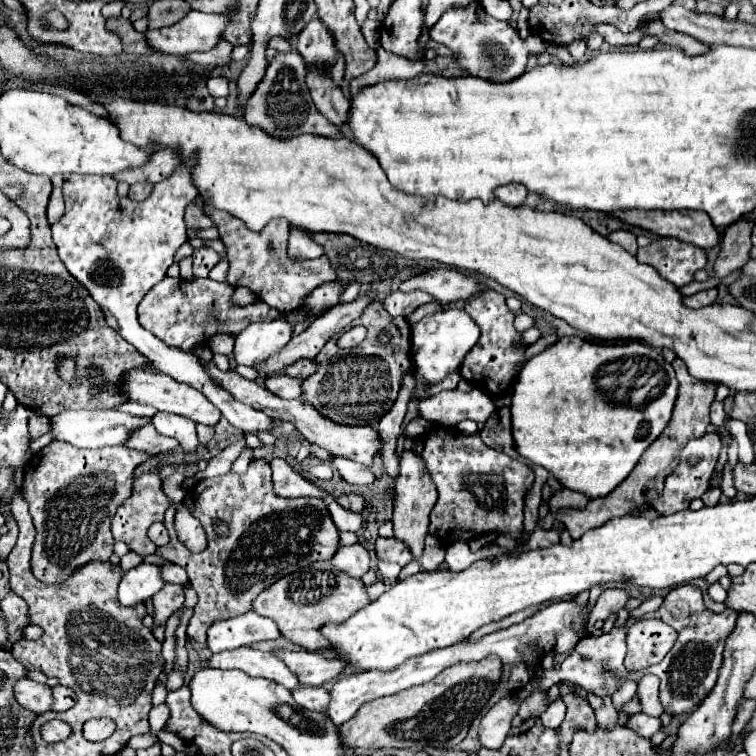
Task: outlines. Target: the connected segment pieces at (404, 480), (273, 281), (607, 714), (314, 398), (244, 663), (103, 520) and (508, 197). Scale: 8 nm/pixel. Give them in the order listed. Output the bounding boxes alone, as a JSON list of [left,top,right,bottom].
[[393,450,437,558],[201,204,337,314],[595,696,617,726],[303,302,411,424],[209,646,299,690],[21,440,151,584],[495,184,527,206]]

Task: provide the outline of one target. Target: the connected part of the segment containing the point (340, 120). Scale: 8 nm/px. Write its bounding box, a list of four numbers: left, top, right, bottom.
[307,72,349,128]

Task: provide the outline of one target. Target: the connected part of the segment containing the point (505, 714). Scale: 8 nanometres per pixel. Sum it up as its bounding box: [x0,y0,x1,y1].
[479,696,519,750]

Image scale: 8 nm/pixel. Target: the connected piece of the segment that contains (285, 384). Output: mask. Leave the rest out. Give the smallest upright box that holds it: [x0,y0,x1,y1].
[263,374,301,398]

